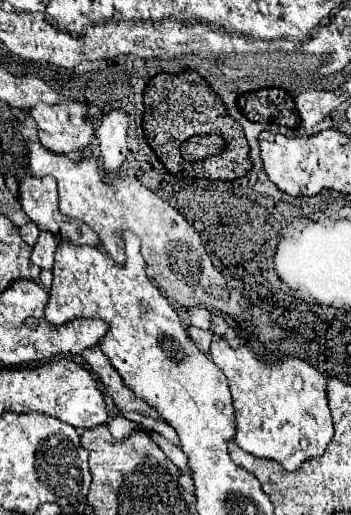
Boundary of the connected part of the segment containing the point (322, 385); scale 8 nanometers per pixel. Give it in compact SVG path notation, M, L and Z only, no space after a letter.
M223 337L211 343L211 359L229 381L235 407L235 443L257 457L281 463L287 471L325 451L333 437L333 419L327 405L327 377L299 357L267 359L251 347L231 349Z

